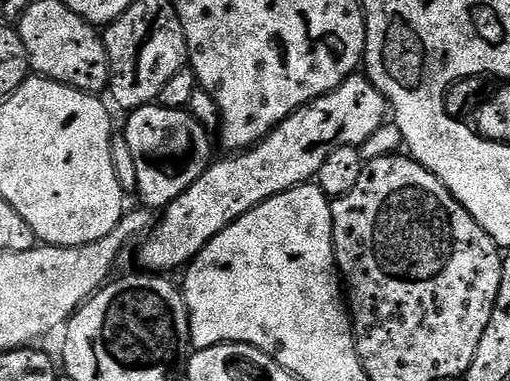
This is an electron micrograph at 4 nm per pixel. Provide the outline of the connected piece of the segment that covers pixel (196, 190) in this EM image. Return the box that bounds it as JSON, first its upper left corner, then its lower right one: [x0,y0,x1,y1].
[139,74,389,274]

